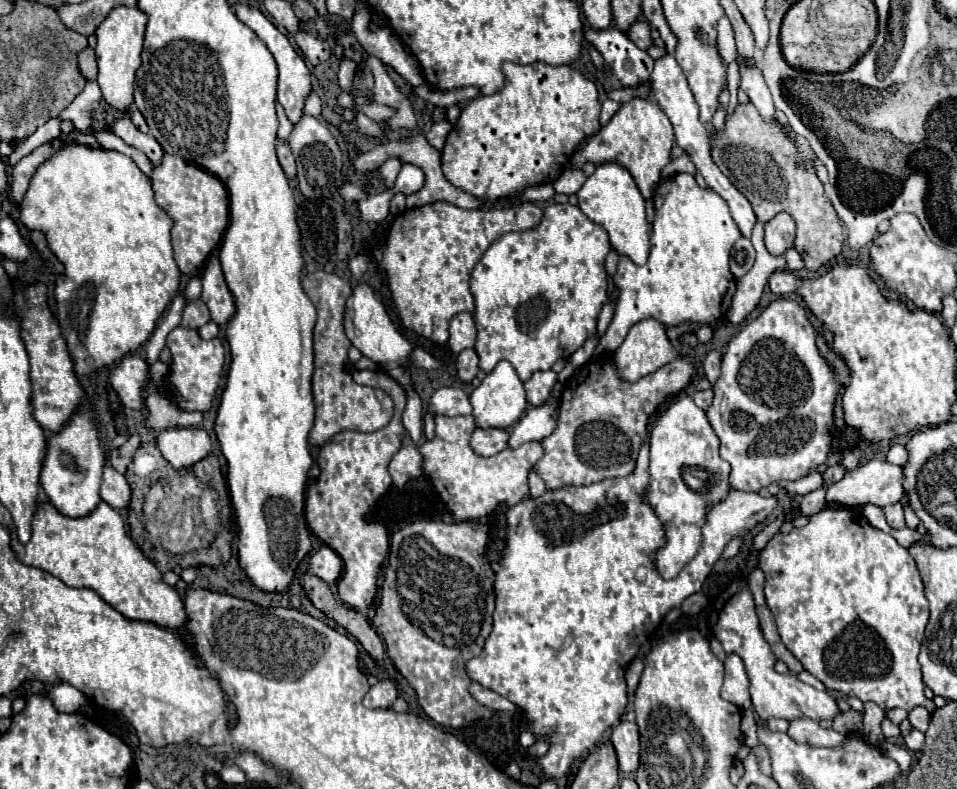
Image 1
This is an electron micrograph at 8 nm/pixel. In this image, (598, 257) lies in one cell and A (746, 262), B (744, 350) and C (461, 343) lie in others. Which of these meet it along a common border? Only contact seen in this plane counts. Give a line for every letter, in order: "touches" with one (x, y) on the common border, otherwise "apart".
A: apart
B: apart
C: touches (476, 329)

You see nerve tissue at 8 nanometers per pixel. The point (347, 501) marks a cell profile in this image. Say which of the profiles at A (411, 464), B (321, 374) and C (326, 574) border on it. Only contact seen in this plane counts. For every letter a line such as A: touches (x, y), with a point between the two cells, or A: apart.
A: touches (388, 466)
B: touches (363, 431)
C: touches (340, 559)

